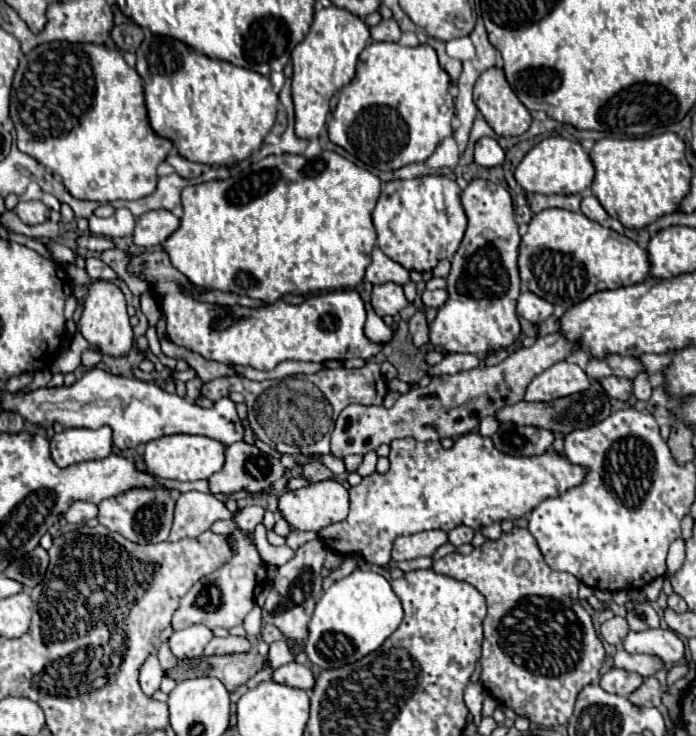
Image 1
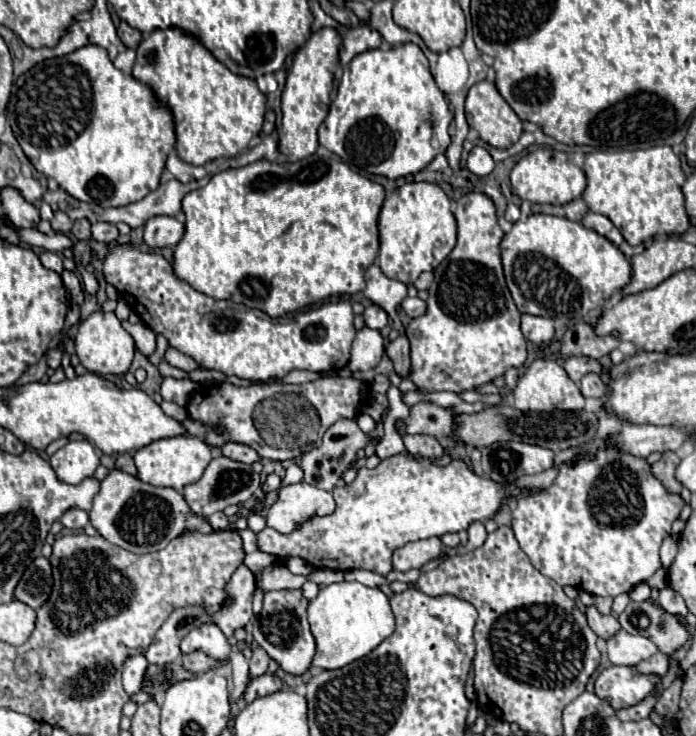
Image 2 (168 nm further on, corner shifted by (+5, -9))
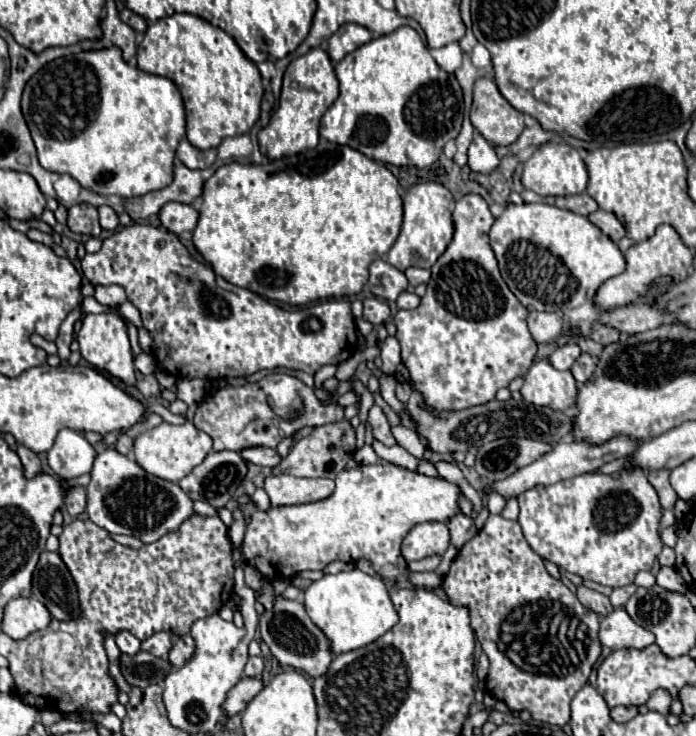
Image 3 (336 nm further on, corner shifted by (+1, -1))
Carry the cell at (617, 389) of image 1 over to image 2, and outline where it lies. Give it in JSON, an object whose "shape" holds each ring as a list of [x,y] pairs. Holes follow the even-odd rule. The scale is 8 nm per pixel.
{"shape":[[[584,375],[584,379],[580,381],[580,391],[584,397],[604,397],[606,395],[606,385],[604,381],[600,379],[600,375]]]}

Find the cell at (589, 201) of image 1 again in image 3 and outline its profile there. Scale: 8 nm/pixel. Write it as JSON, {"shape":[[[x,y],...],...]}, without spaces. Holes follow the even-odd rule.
{"shape":[[[598,209],[594,215],[590,215],[588,217],[604,235],[608,235],[614,243],[618,243],[624,235],[626,235],[626,231],[624,231],[624,227],[622,227],[622,223],[612,215],[612,213],[606,213],[606,211],[602,211],[602,209]]]}

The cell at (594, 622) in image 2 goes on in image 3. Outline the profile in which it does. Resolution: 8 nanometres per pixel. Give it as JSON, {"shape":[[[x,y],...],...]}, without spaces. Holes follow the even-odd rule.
{"shape":[[[584,585],[576,587],[576,597],[578,597],[578,601],[580,601],[584,607],[592,609],[592,611],[598,613],[598,615],[608,615],[608,613],[612,611],[612,605],[610,605],[610,601],[608,601],[606,595],[602,595],[602,593],[594,591],[594,589],[588,589],[588,587],[584,587]]]}

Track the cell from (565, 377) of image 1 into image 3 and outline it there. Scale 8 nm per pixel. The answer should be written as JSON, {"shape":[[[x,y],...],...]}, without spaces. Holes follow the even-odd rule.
{"shape":[[[546,359],[536,361],[528,369],[524,385],[520,389],[524,401],[560,411],[574,407],[576,391],[576,381],[570,371],[558,371],[550,367]]]}

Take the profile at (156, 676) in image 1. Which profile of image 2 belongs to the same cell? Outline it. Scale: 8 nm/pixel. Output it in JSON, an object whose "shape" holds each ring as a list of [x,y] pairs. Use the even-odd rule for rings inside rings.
{"shape":[[[136,655],[126,661],[122,683],[124,683],[128,695],[136,695],[142,691],[142,681],[144,681],[146,669],[148,669],[148,661],[144,655]]]}

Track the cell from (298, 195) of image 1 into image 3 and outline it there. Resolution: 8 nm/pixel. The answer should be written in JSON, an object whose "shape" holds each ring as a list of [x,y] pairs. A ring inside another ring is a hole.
{"shape":[[[320,139],[318,147],[312,151],[306,151],[302,155],[294,155],[294,157],[284,157],[278,161],[266,161],[264,165],[242,165],[242,163],[228,163],[216,169],[216,173],[206,181],[204,187],[204,203],[200,209],[200,219],[198,225],[194,229],[194,245],[196,249],[202,253],[202,257],[206,261],[212,263],[214,273],[218,273],[220,277],[224,277],[226,281],[250,289],[252,293],[272,299],[272,301],[282,301],[286,305],[306,305],[318,299],[342,299],[342,297],[352,297],[358,295],[364,287],[364,283],[368,281],[368,267],[370,263],[376,259],[382,259],[388,249],[394,245],[394,241],[398,239],[400,227],[402,227],[402,197],[398,193],[398,179],[392,175],[392,171],[374,161],[368,159],[366,155],[362,155],[360,151],[348,147],[348,145],[336,145],[330,143],[326,139]]]}

